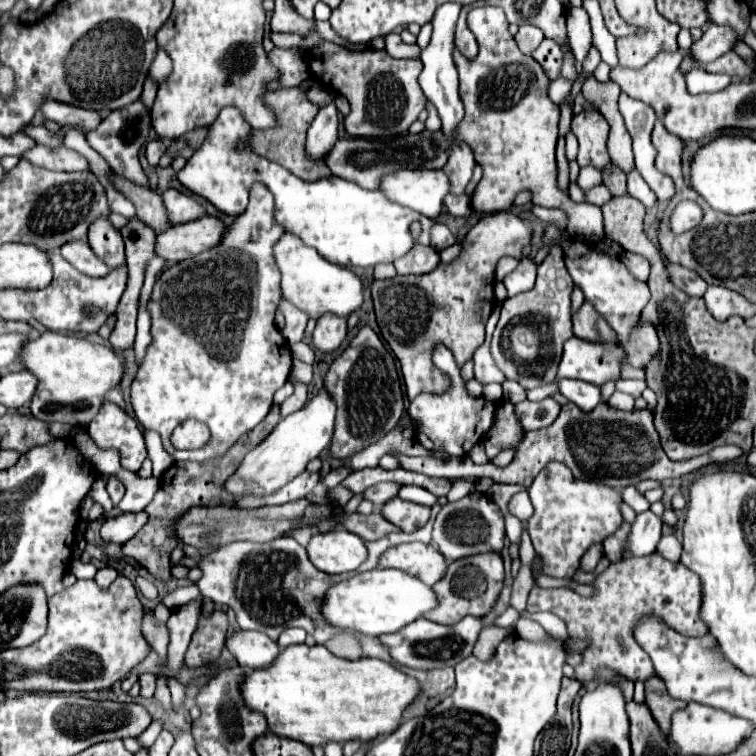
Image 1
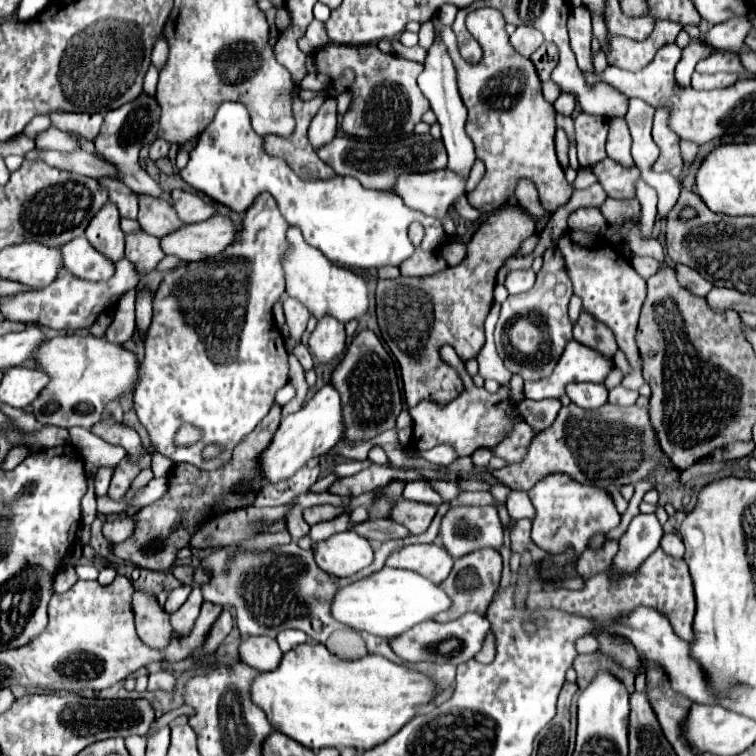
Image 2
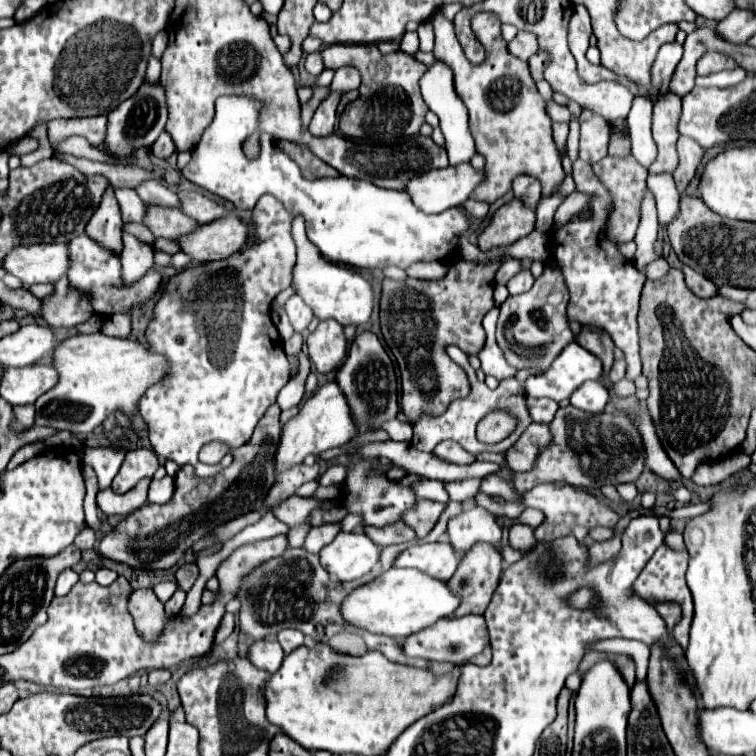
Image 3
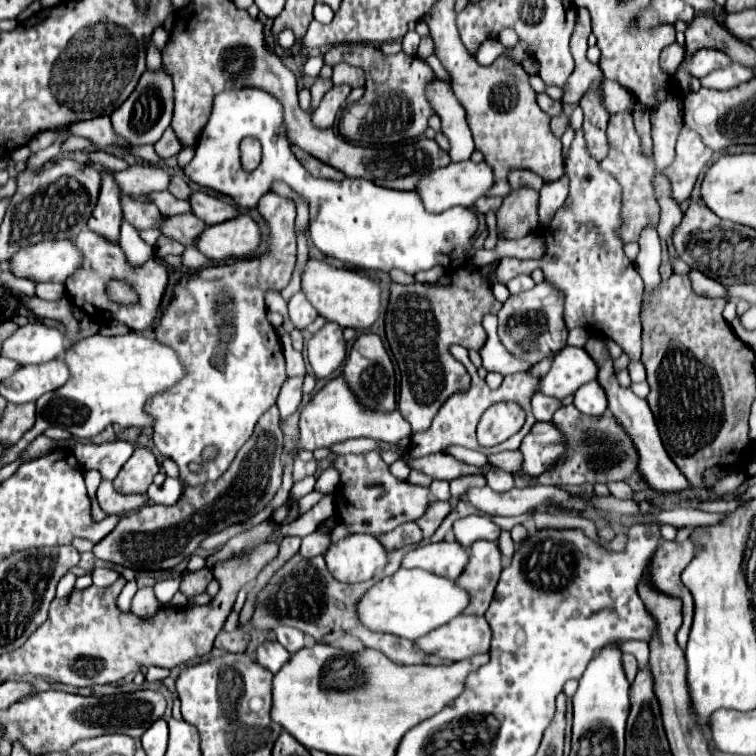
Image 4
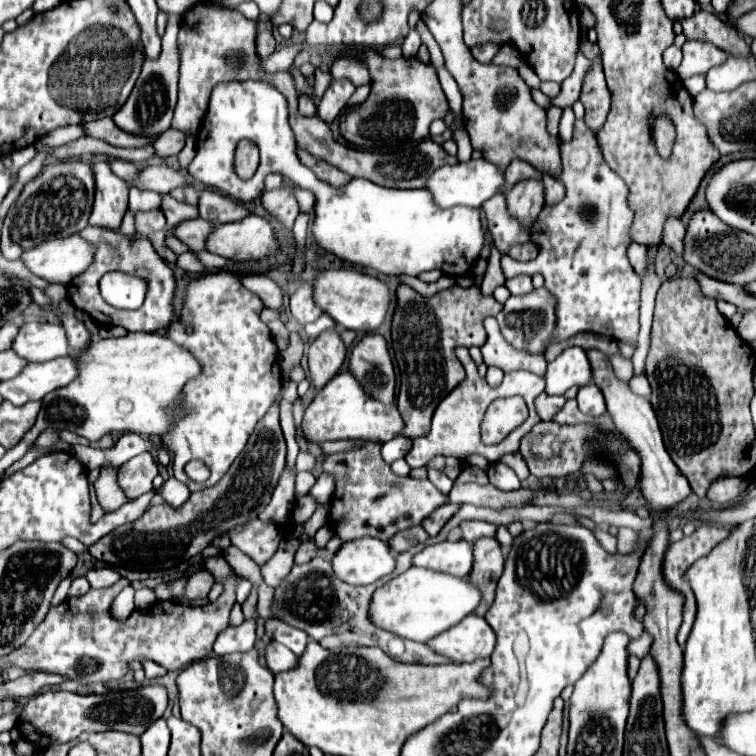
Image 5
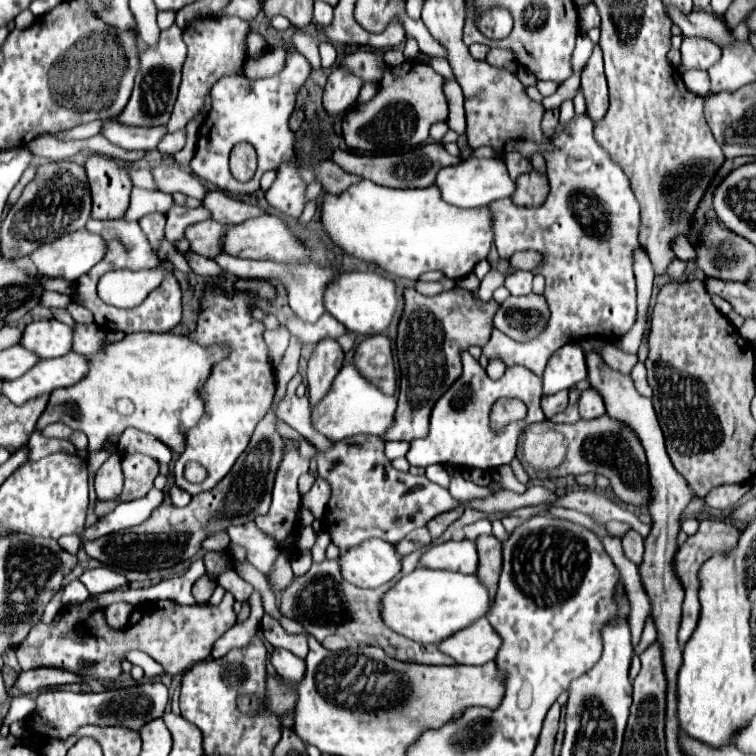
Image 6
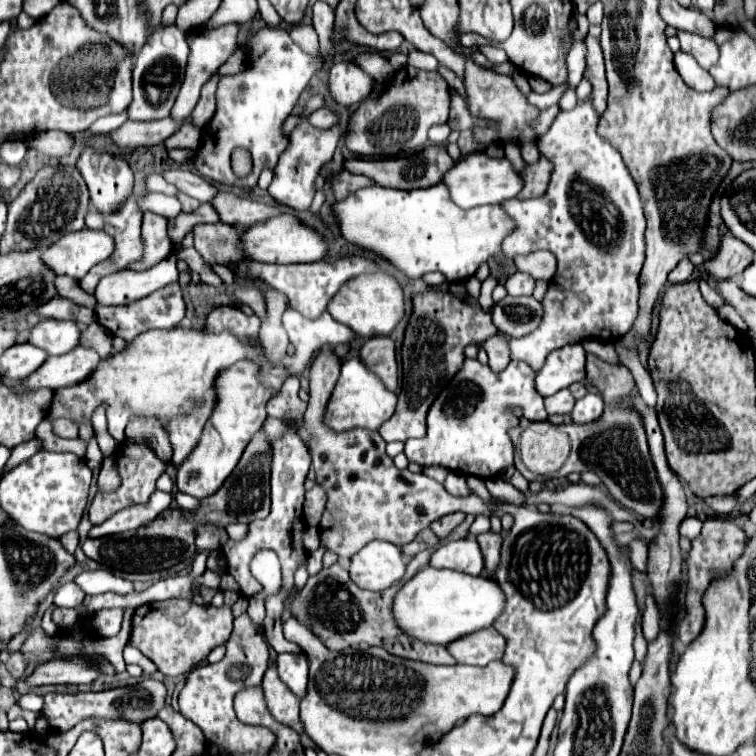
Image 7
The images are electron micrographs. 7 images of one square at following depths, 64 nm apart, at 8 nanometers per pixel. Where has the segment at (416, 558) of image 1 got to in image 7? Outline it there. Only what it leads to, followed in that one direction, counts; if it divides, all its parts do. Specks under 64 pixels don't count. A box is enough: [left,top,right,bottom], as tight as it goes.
[430,538,484,576]

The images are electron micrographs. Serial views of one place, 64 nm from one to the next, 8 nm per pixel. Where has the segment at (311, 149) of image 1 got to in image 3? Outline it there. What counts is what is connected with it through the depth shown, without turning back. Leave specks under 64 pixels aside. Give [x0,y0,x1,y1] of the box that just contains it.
[310,92,342,136]

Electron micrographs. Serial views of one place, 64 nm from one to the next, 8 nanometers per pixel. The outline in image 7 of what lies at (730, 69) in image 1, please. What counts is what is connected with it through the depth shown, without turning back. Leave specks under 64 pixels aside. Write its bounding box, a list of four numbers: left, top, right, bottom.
[676,30,718,70]

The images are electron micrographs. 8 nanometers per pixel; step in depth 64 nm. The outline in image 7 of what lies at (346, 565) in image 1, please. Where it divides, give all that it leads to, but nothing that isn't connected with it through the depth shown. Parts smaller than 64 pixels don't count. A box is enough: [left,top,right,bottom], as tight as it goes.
[350,540,406,592]

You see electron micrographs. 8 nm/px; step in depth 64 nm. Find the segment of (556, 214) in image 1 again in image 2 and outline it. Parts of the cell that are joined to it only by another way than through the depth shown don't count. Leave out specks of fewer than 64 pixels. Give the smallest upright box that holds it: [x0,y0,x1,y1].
[514,180,544,218]

